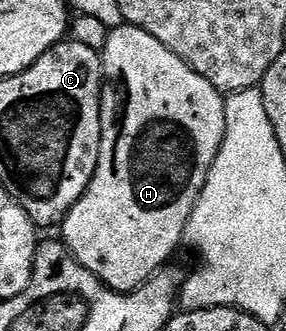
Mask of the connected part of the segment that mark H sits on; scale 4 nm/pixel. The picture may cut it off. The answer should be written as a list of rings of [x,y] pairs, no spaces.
[[[140,27],[110,28],[101,58],[104,76],[123,86],[127,98],[123,103],[123,120],[119,132],[112,139],[110,136],[109,146],[99,150],[93,181],[89,181],[77,205],[63,218],[61,239],[73,258],[110,291],[130,293],[153,278],[156,271],[166,268],[171,254],[184,242],[187,222],[225,137],[225,95],[181,61],[173,49],[165,49],[157,37]]]

